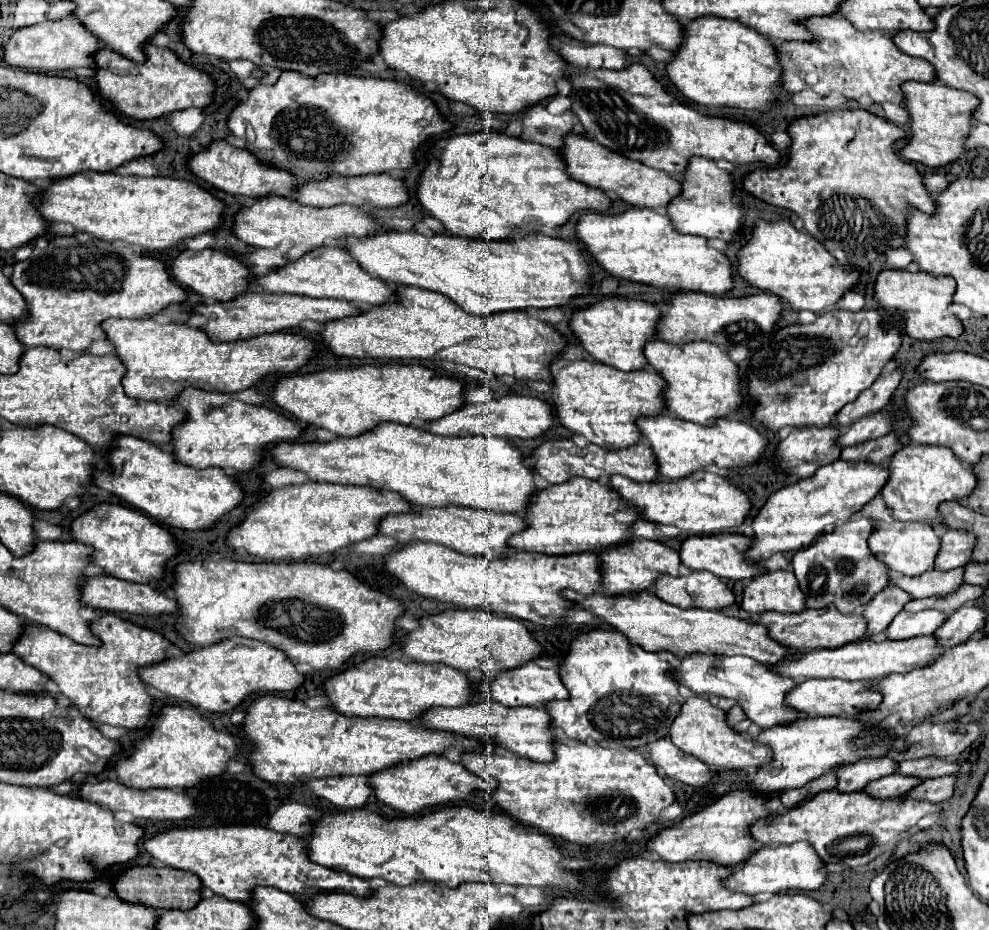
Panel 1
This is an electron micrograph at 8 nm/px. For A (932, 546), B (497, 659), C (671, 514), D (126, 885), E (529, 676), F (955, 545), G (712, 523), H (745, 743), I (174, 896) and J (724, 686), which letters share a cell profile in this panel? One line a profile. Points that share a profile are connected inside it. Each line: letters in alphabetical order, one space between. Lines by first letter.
A
B
C G
D I
E
F
H
J

